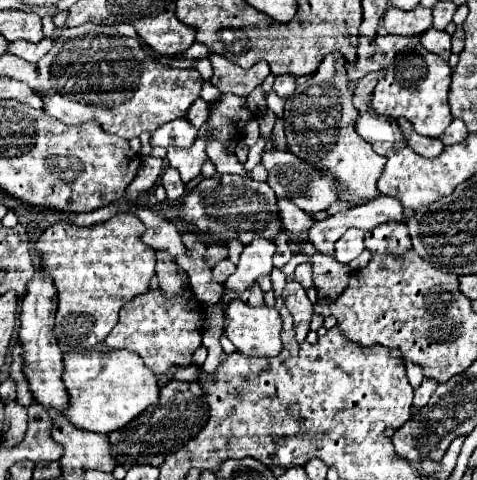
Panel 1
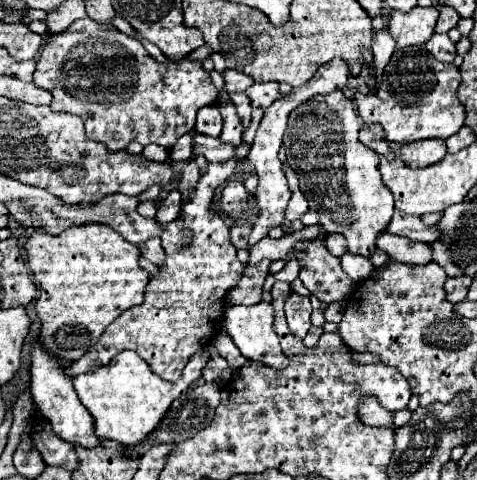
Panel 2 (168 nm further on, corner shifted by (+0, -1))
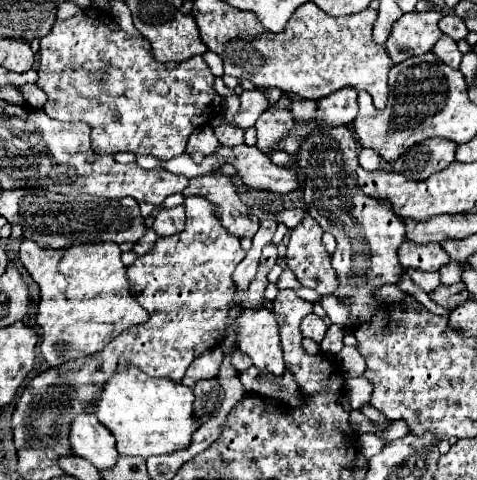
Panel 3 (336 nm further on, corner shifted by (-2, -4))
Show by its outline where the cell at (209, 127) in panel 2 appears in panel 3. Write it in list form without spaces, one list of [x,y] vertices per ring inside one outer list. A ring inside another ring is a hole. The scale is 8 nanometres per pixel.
[[[216,123],[214,125],[214,133],[218,137],[218,141],[226,147],[236,147],[236,145],[242,145],[244,143],[244,129],[240,127],[232,127],[228,123]]]

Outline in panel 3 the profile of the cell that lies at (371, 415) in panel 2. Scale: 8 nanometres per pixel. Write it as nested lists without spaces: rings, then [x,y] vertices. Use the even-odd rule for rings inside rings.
[[[364,377],[346,381],[346,395],[352,403],[352,409],[360,409],[370,401],[370,383]]]

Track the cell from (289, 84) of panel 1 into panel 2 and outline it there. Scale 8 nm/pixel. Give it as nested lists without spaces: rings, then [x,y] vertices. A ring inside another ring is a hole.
[[[260,82],[260,84],[254,84],[252,88],[246,90],[246,96],[250,98],[252,106],[268,108],[272,104],[272,100],[276,100],[276,96],[280,96],[280,82]]]

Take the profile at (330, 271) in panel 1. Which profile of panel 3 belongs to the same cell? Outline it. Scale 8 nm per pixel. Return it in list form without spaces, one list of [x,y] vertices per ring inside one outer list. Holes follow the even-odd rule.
[[[304,215],[290,235],[286,263],[304,287],[318,293],[332,293],[338,287],[338,277],[322,245],[322,233],[322,227],[310,215]]]

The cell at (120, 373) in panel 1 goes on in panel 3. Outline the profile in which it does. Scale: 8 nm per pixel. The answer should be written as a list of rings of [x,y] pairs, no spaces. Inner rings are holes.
[[[130,367],[128,371],[116,373],[110,383],[102,389],[100,399],[92,407],[98,421],[116,437],[116,447],[120,455],[128,457],[142,457],[148,459],[150,455],[170,455],[172,451],[180,451],[184,447],[190,447],[192,433],[200,427],[200,423],[194,419],[194,393],[192,389],[174,383],[166,377],[148,377],[138,367]]]

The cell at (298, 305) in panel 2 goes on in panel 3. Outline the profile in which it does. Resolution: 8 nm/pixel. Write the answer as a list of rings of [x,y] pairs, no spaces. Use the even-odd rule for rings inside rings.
[[[310,313],[310,315],[304,317],[304,321],[302,321],[302,335],[304,337],[310,337],[312,341],[320,343],[324,339],[326,331],[328,331],[328,327],[326,327],[326,323],[324,323],[322,317],[318,317],[314,313]]]

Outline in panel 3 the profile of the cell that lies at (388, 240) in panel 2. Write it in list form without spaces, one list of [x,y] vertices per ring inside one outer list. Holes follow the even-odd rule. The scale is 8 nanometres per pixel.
[[[406,241],[398,251],[400,263],[404,269],[420,269],[420,271],[438,271],[442,265],[450,261],[448,253],[438,243],[410,243]]]

